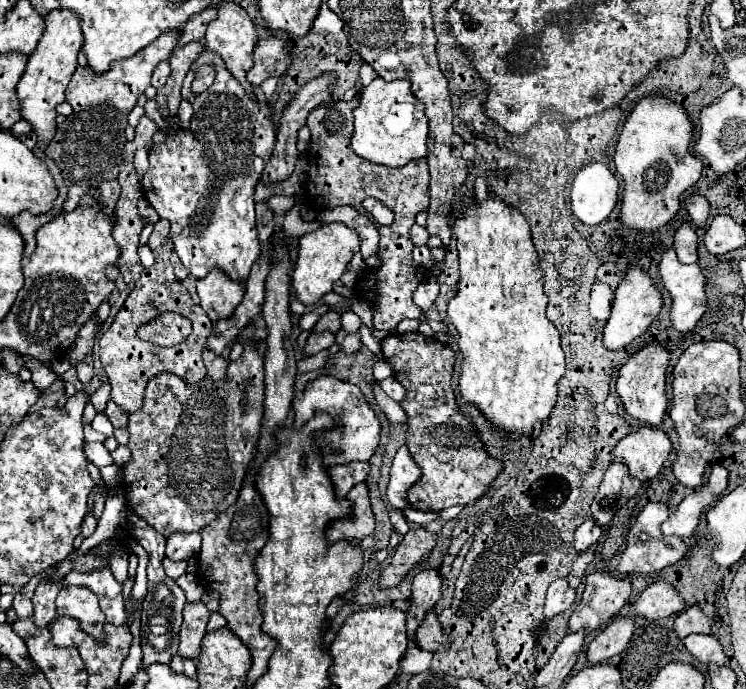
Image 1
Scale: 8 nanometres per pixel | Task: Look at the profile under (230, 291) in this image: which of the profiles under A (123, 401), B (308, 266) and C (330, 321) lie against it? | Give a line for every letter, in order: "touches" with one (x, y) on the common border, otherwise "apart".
A: touches (205, 313)
B: apart
C: apart

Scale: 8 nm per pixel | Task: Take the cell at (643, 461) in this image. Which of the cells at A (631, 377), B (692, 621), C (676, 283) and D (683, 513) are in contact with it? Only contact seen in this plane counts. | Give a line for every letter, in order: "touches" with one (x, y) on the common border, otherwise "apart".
A: touches (648, 426)
B: apart
C: apart
D: apart

